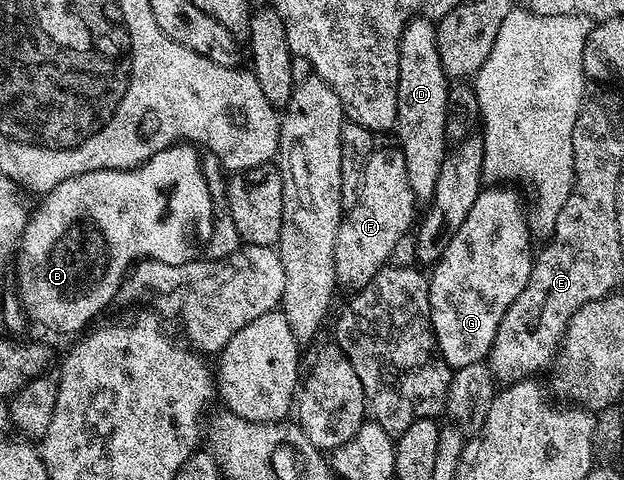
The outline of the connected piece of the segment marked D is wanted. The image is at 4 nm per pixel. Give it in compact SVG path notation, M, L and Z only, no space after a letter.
M425 17L410 19L403 29L399 45L395 135L401 138L399 149L405 158L409 184L418 200L432 200L437 194L437 182L447 154L445 116L449 85L450 80L437 53L436 26Z

